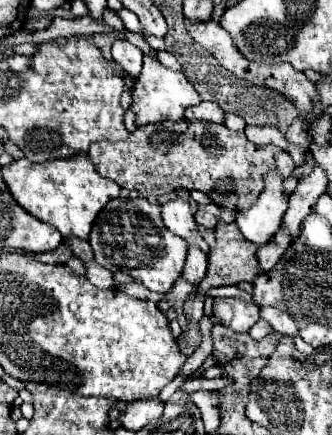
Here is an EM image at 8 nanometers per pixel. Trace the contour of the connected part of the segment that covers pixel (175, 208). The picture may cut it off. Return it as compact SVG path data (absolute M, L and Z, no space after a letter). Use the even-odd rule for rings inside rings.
M176 198L176 200L162 204L162 220L170 228L170 232L182 236L190 246L196 244L204 252L208 252L208 244L198 234L190 204L188 204L186 198Z

